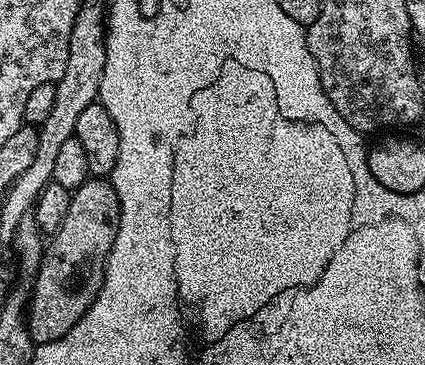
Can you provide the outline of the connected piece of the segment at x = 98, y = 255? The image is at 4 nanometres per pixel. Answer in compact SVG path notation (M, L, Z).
M89 179L82 187L72 190L66 219L62 219L62 227L47 238L44 257L30 285L26 312L28 330L36 345L62 339L96 301L104 282L110 247L114 247L114 235L118 235L119 218L120 204L111 180Z

